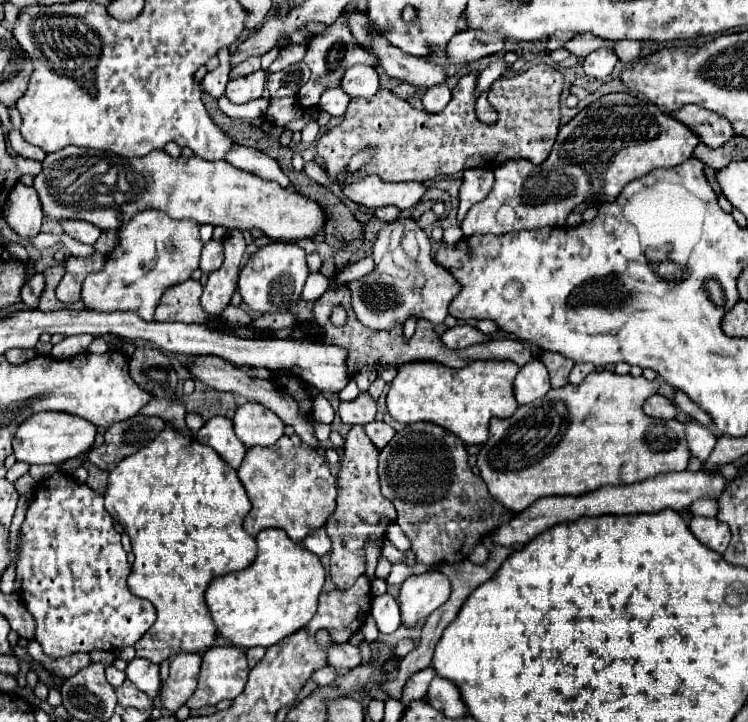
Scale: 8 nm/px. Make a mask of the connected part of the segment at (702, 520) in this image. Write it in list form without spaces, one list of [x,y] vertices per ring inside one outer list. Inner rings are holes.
[[[692,517],[688,523],[690,531],[696,535],[698,541],[702,541],[706,547],[710,547],[716,553],[724,553],[730,543],[730,529],[726,523],[718,519],[708,517]]]

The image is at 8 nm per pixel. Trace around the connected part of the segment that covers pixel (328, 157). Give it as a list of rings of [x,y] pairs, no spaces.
[[[536,65],[536,67],[528,69],[526,73],[494,81],[492,89],[490,89],[490,101],[498,109],[498,115],[500,115],[500,119],[494,125],[484,125],[476,119],[474,87],[476,87],[476,75],[474,73],[464,75],[460,79],[460,83],[456,85],[454,97],[448,103],[448,107],[436,115],[422,113],[422,111],[414,109],[408,101],[396,97],[388,89],[380,89],[372,99],[350,99],[350,105],[348,105],[348,111],[346,111],[342,123],[336,125],[334,129],[326,131],[316,143],[316,149],[326,163],[328,175],[336,177],[338,173],[342,173],[346,163],[352,159],[352,155],[356,155],[362,149],[376,151],[374,159],[372,159],[372,169],[362,169],[358,173],[346,175],[344,181],[348,181],[348,183],[362,179],[366,175],[378,175],[382,181],[390,181],[390,183],[392,181],[396,181],[396,183],[398,181],[430,183],[438,177],[456,175],[456,173],[460,173],[464,169],[472,169],[472,167],[496,169],[500,163],[510,161],[510,159],[528,159],[536,165],[546,161],[546,157],[556,141],[556,135],[558,135],[558,123],[560,123],[558,101],[560,101],[560,93],[564,87],[562,73],[558,73],[556,69],[552,69],[548,65]]]

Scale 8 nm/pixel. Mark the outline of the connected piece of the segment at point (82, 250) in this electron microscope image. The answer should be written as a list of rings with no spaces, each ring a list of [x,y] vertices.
[[[66,233],[60,235],[60,243],[62,243],[62,245],[66,247],[66,251],[72,253],[72,255],[90,255],[90,253],[94,253],[94,247],[92,247],[92,245],[82,245],[82,243],[70,239]]]

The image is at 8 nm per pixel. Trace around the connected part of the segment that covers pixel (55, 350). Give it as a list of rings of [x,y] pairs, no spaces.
[[[74,335],[74,337],[66,337],[64,341],[60,341],[58,345],[52,347],[50,355],[52,357],[70,357],[70,355],[78,355],[82,351],[86,351],[86,347],[90,345],[94,337],[92,335]]]

